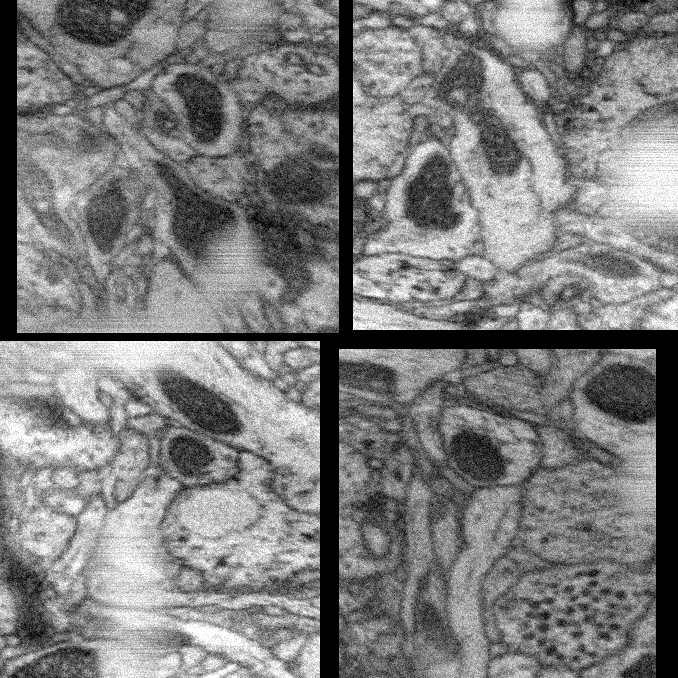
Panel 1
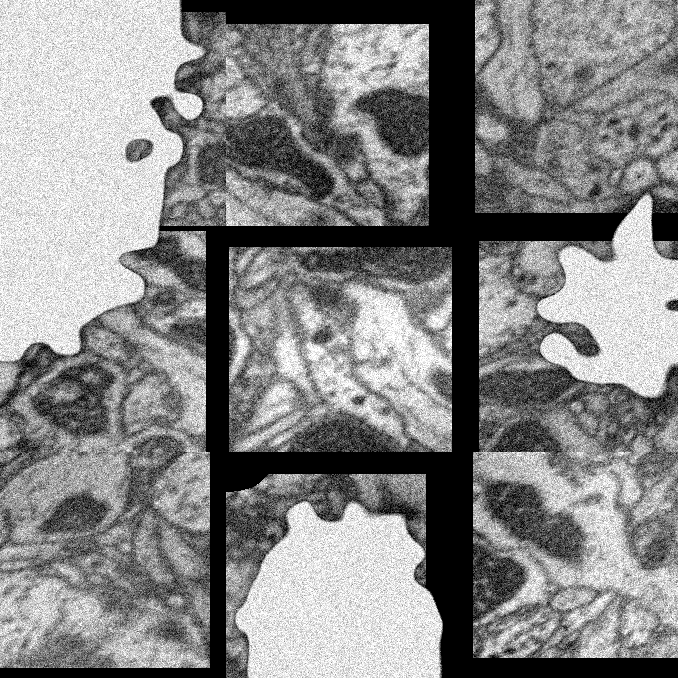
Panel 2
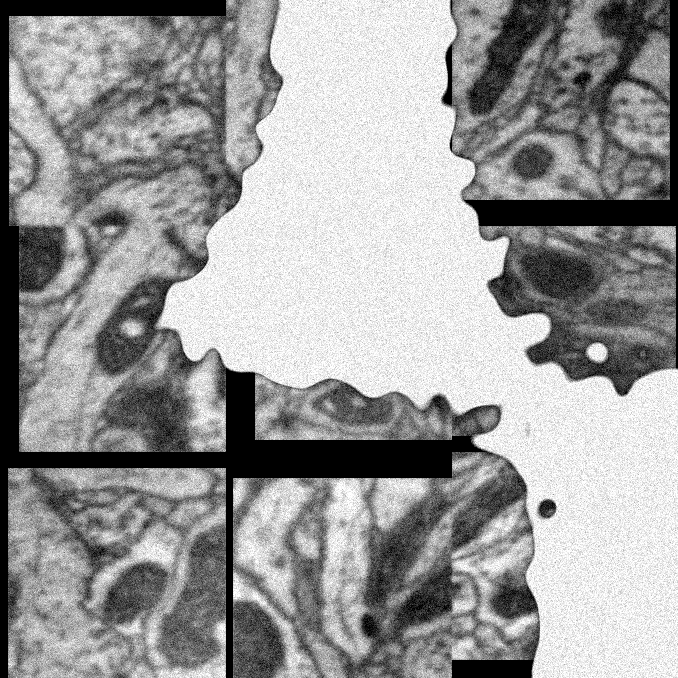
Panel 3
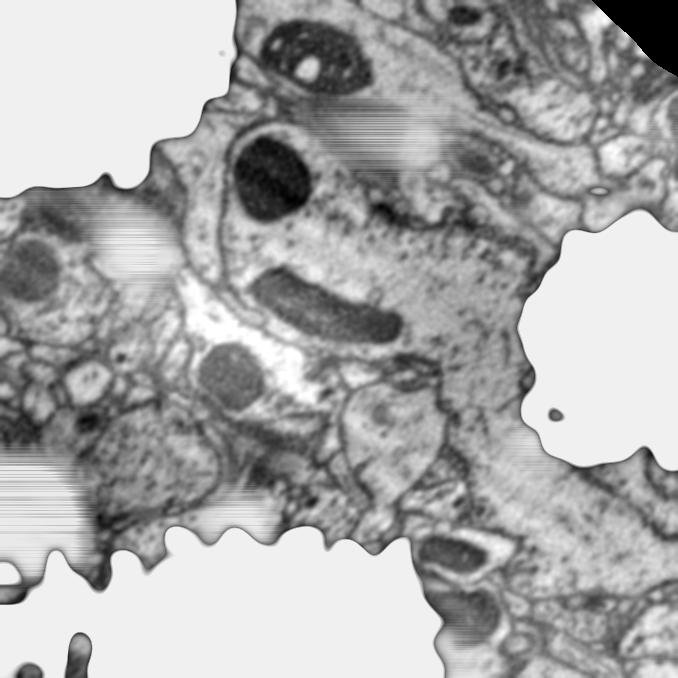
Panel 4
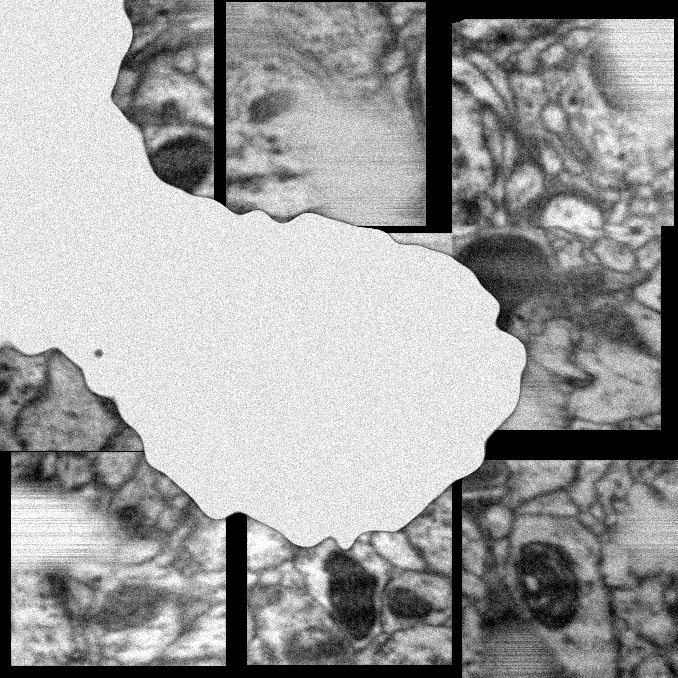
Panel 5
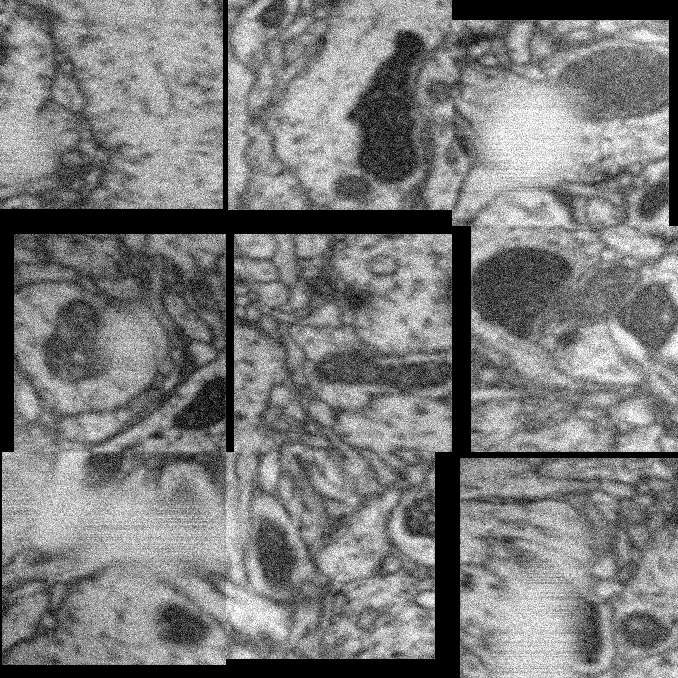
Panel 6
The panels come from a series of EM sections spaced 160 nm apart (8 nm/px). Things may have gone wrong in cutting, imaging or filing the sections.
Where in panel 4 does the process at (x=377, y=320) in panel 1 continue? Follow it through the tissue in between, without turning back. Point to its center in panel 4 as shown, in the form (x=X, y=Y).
(x=390, y=461)

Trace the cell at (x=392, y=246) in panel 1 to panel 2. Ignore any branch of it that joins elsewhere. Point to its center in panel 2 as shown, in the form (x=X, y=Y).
(x=483, y=584)

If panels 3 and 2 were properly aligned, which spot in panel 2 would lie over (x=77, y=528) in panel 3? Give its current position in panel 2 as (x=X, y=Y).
(x=499, y=653)

